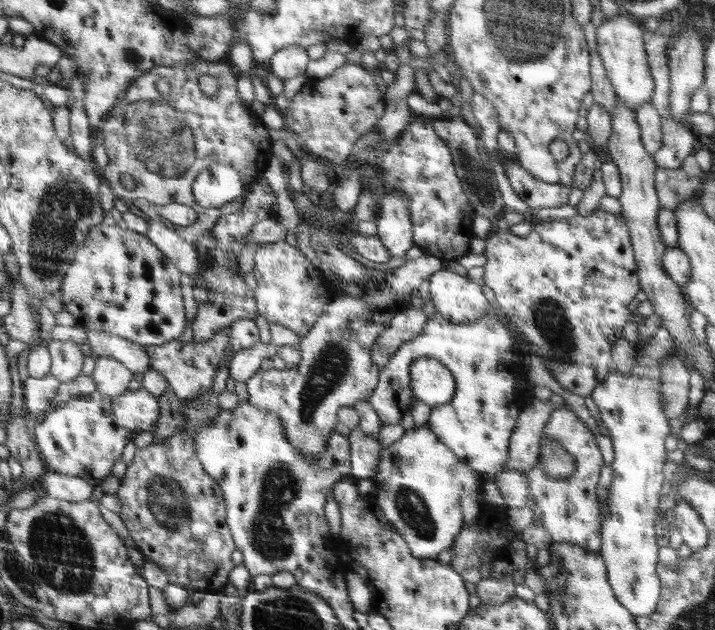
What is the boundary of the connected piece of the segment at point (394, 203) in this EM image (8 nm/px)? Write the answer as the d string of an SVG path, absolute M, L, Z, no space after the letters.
M402 191L386 193L380 201L377 235L390 257L404 257L413 241L413 224L409 215L410 199Z

